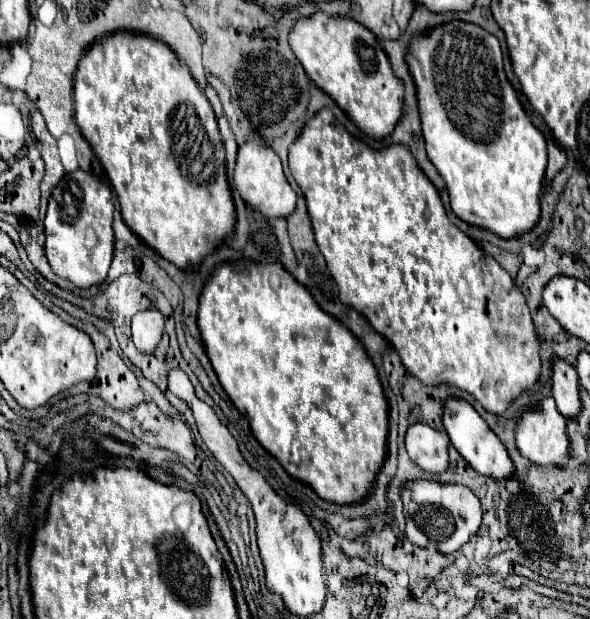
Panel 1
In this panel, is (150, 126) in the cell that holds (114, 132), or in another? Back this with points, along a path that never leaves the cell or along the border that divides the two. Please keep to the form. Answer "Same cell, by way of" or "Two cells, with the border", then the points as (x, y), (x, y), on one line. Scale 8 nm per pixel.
Same cell, by way of (116, 134), (128, 140), (131, 132)

